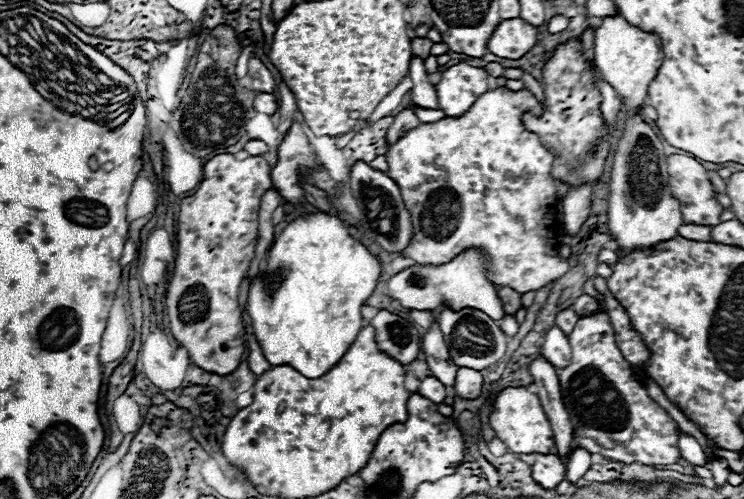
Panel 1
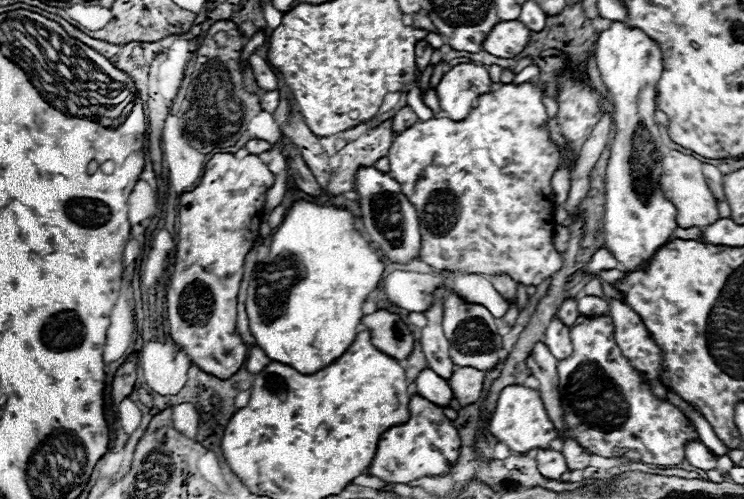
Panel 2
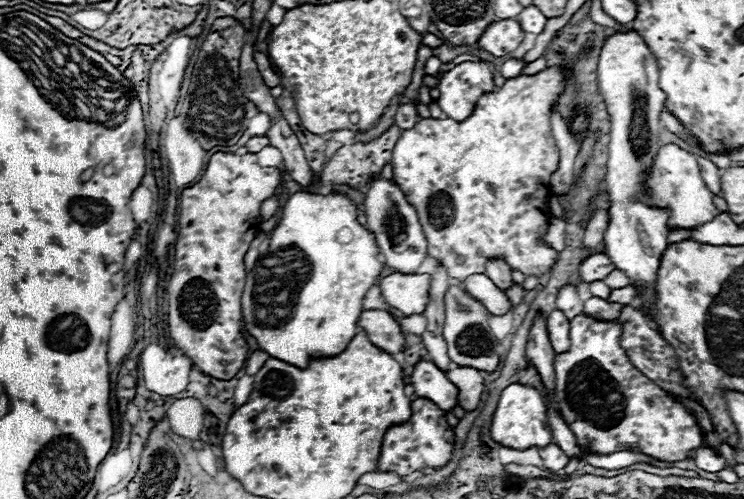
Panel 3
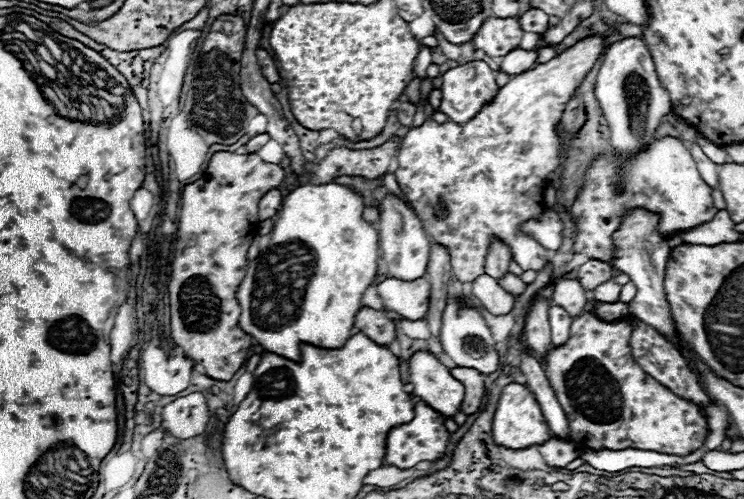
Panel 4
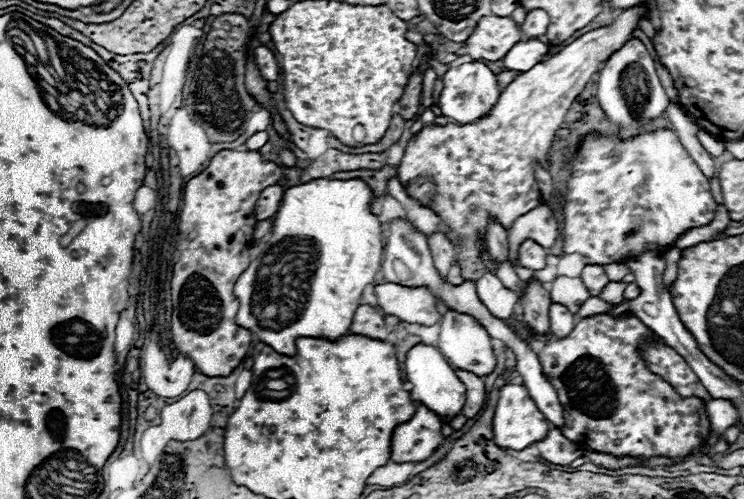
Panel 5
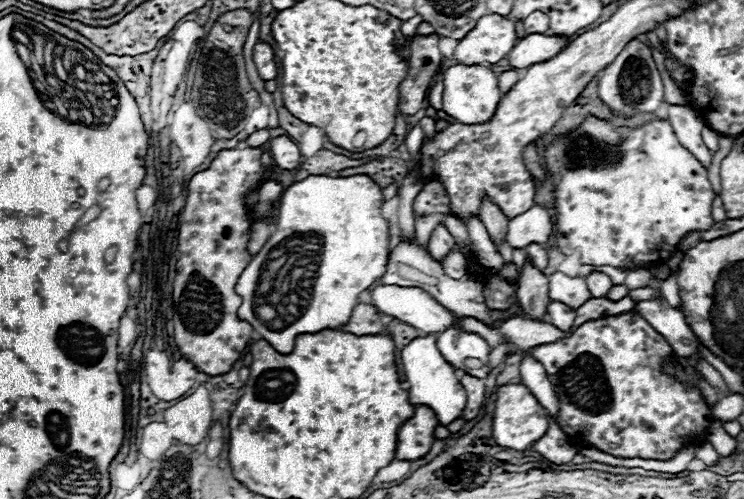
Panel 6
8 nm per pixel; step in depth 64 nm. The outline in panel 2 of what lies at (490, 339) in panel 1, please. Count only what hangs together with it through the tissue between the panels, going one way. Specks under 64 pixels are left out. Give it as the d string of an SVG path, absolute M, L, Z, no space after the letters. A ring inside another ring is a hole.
M448 294L444 298L442 330L450 342L450 358L456 366L468 364L470 368L492 370L498 364L500 350L502 350L502 336L498 334L494 316L484 306L466 304L456 294Z

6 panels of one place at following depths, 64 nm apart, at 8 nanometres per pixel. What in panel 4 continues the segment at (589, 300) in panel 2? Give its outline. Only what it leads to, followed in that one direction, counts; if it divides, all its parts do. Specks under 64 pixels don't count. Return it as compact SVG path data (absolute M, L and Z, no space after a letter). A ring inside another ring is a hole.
M596 300L592 314L602 318L602 320L608 320L608 322L622 320L622 318L628 316L628 304L622 304L622 302L598 302Z

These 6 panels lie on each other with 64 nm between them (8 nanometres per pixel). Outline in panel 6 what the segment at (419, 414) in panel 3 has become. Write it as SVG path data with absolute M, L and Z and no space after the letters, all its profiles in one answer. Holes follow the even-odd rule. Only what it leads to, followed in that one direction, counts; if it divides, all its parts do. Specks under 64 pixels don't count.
M418 406L414 416L406 420L400 430L398 430L398 440L396 440L396 460L418 460L426 456L436 442L434 438L434 428L440 426L436 420L436 414L426 408Z

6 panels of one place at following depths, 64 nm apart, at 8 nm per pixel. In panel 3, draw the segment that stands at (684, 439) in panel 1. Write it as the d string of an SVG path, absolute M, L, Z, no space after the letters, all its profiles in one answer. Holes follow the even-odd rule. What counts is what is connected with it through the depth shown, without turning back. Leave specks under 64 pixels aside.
M708 446L696 448L696 450L692 452L692 460L694 460L694 464L696 464L698 468L702 468L702 470L706 470L706 472L718 472L718 470L724 468L724 458L722 458L716 450L712 450L712 448L708 448Z

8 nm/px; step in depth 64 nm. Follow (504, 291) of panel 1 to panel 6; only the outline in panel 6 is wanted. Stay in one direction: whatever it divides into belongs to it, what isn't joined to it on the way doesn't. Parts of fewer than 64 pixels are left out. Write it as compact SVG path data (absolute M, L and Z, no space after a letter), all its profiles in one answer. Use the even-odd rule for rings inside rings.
M488 198L482 202L482 214L480 220L484 222L484 228L488 230L492 242L496 244L496 248L500 246L500 242L506 238L506 216L500 212L500 208L496 204L492 204Z

